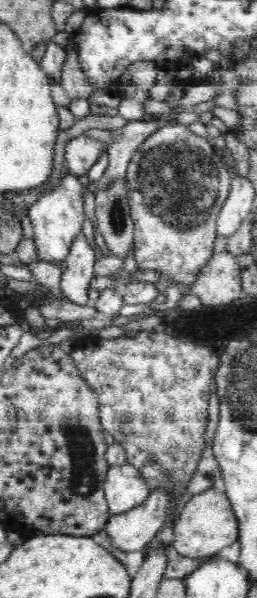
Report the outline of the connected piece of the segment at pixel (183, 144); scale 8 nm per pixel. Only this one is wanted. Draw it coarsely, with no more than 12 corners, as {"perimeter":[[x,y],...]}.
{"perimeter":[[175,121],[124,177],[141,269],[183,283],[213,255],[232,172]]}

